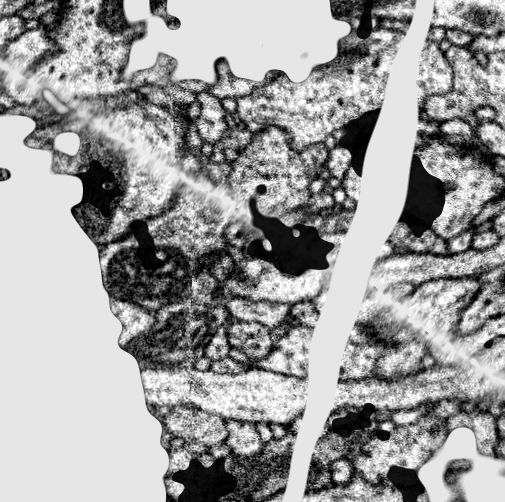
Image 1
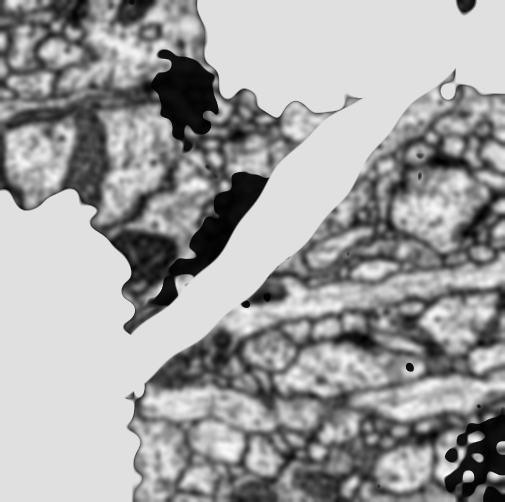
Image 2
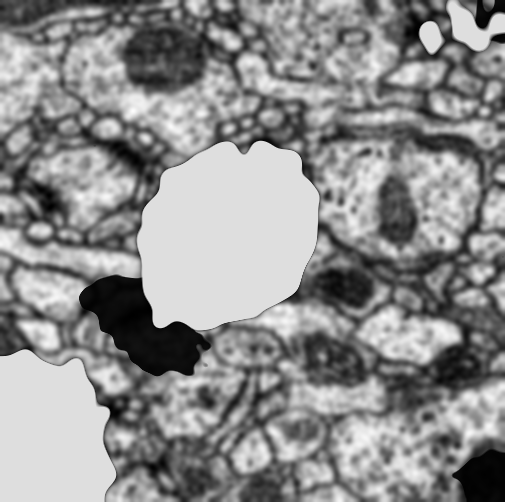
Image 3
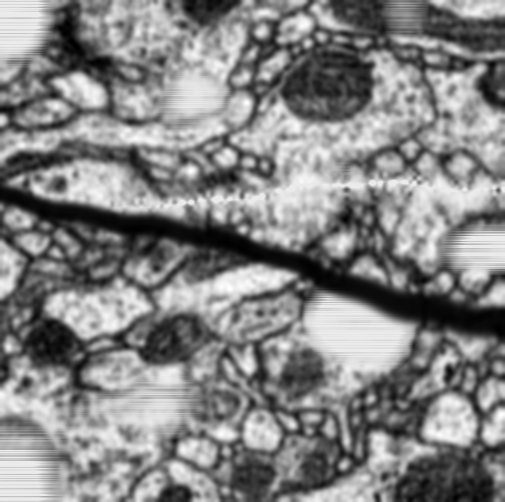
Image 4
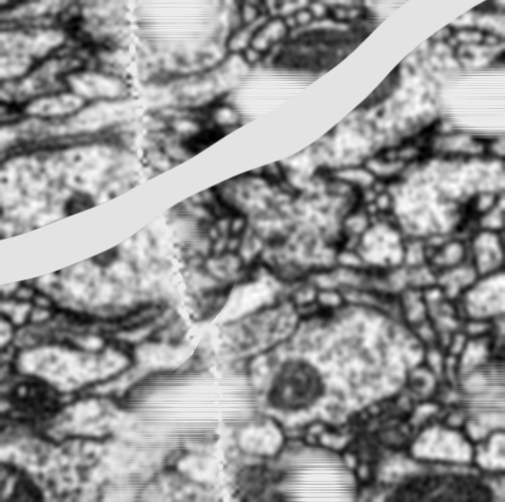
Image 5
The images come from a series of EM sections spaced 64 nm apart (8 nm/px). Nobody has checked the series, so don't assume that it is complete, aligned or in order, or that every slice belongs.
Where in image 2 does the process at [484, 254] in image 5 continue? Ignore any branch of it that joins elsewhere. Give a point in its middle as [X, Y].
[480, 253]

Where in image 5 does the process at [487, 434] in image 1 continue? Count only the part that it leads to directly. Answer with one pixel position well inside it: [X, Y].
[437, 443]

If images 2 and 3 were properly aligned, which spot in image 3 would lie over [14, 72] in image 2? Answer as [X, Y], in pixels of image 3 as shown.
[478, 88]

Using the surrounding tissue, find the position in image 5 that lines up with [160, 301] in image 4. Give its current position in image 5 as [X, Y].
[147, 356]

